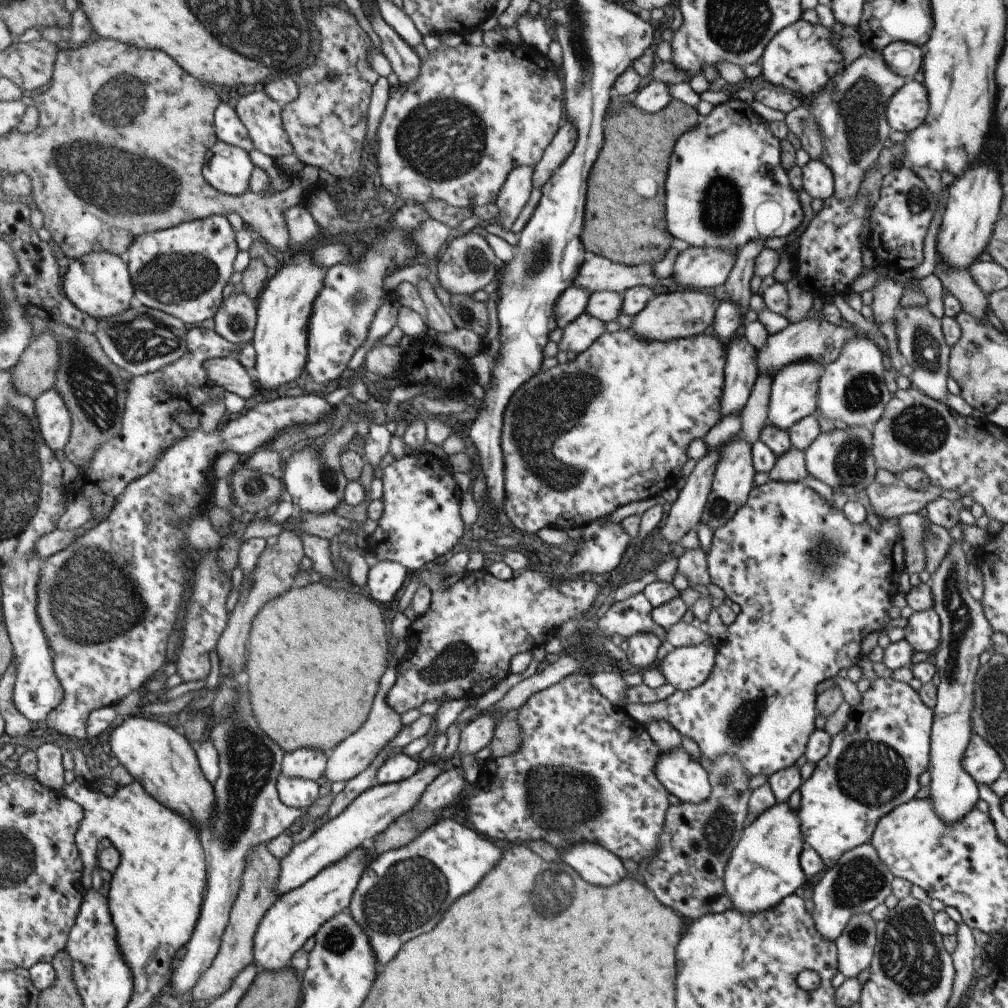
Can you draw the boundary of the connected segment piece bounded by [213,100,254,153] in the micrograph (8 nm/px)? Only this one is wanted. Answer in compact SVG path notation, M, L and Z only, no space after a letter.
M223 100L215 107L213 128L217 140L246 150L247 153L254 149L251 139L248 138L248 132L231 102Z

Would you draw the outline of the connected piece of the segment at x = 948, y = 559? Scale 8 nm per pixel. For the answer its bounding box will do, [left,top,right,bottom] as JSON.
[928,541,993,825]

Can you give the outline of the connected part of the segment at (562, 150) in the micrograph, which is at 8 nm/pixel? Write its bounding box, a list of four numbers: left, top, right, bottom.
[532,121,576,188]

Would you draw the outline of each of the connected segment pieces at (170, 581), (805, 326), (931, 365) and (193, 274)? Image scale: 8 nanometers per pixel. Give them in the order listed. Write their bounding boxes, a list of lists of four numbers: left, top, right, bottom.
[[38,393,334,739],[756,317,865,376],[894,305,950,402],[126,215,238,326]]

